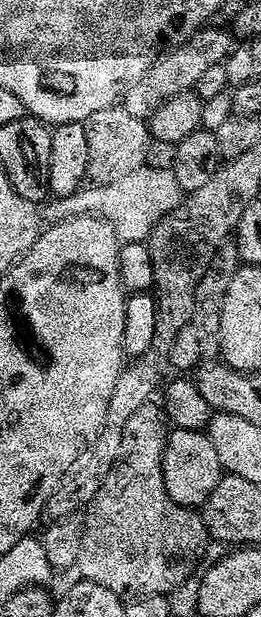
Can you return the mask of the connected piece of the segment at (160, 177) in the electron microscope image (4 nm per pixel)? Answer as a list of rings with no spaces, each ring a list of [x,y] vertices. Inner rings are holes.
[[[145,165],[130,177],[122,177],[122,181],[114,181],[103,185],[88,185],[78,193],[65,199],[53,198],[47,204],[46,219],[49,224],[61,223],[72,219],[75,215],[97,215],[114,229],[121,244],[147,243],[152,230],[174,209],[178,209],[186,198],[182,185],[178,185],[178,177],[167,166],[152,167]]]

